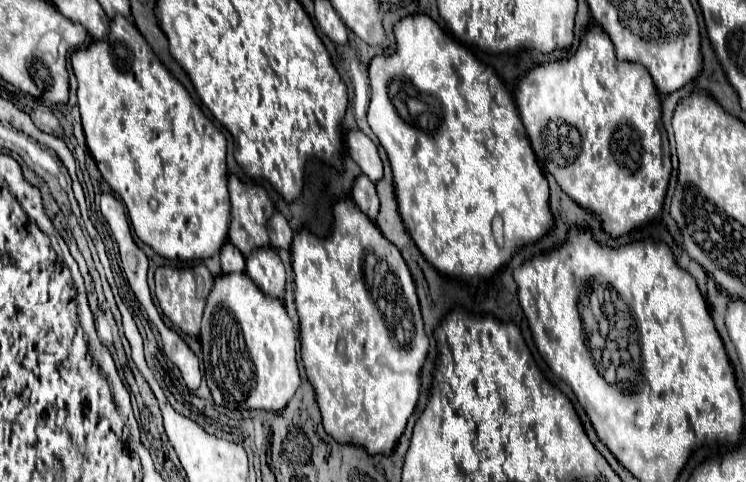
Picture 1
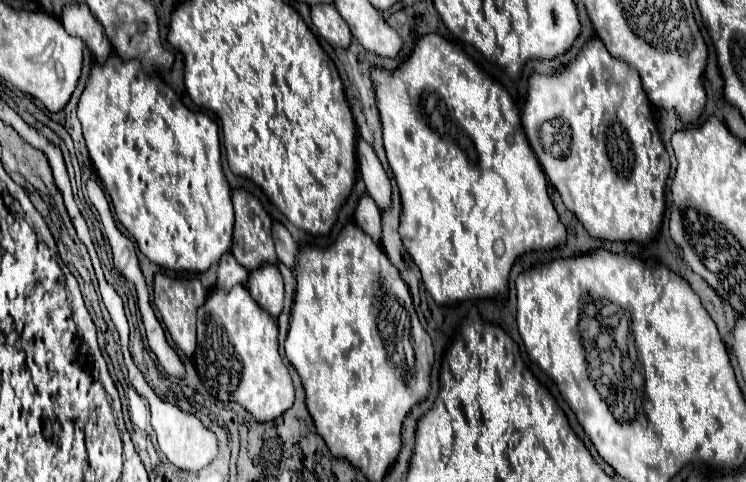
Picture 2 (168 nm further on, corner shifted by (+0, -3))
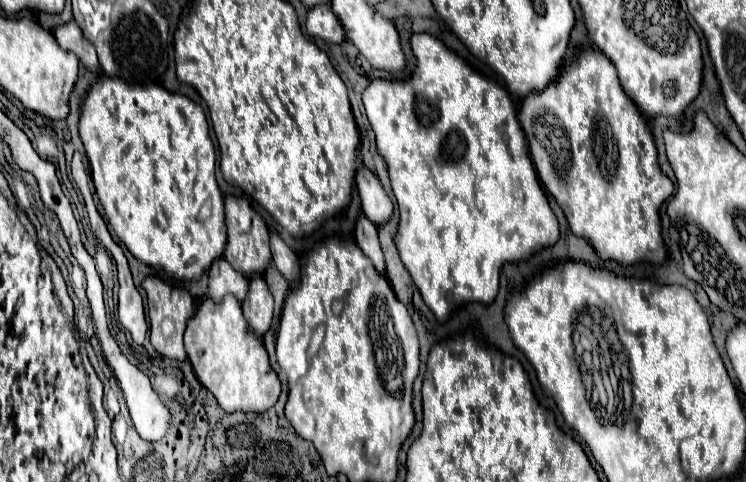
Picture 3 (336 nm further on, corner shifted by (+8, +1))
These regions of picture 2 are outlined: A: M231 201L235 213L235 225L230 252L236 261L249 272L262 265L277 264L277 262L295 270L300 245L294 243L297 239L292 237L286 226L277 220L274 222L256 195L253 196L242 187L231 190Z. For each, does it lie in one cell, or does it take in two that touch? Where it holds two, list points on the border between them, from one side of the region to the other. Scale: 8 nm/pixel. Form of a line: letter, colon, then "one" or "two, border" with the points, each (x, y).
A: two, border (273, 221), (271, 233), (278, 261)

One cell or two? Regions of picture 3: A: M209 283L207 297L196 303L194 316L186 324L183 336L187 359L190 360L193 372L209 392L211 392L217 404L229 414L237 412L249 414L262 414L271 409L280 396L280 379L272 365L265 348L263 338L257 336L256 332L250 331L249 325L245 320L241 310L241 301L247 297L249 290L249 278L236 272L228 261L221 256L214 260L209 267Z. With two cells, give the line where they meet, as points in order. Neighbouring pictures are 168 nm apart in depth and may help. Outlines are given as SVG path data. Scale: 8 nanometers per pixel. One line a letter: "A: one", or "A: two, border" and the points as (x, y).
A: two, border (207, 297), (209, 296), (215, 302), (219, 302), (226, 295), (230, 294), (240, 302)

